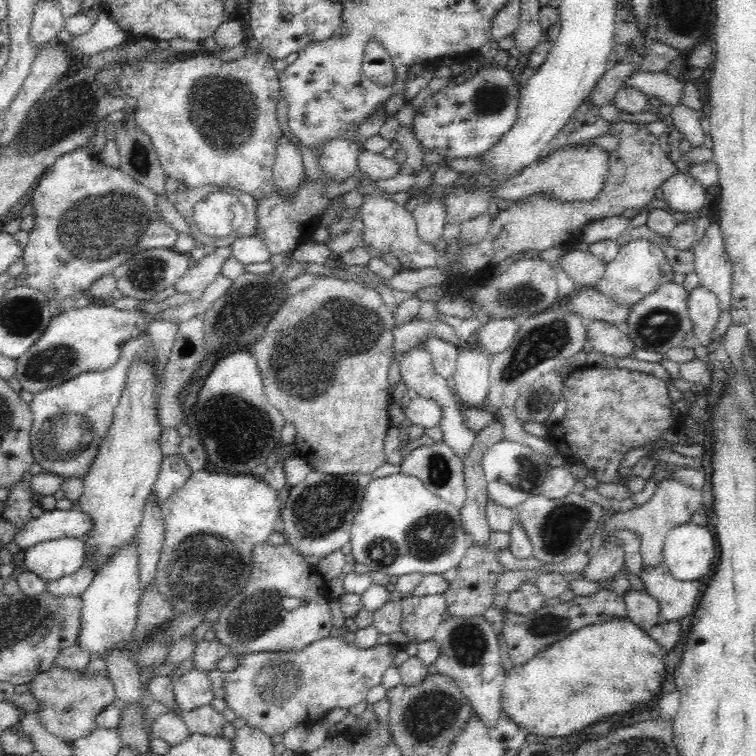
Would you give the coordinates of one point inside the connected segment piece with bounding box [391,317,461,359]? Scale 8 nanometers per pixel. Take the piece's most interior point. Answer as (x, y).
(405, 336)

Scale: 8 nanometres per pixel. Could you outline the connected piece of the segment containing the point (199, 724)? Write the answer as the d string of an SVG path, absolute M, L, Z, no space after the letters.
M205 705L191 711L181 711L180 716L188 727L189 734L220 736L223 734L225 719L212 706Z

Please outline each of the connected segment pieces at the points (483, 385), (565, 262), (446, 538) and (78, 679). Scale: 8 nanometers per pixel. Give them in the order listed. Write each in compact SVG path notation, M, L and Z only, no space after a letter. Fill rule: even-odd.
M473 348L458 350L453 374L458 403L468 407L485 408L489 390L490 355Z
M572 249L559 258L559 266L578 287L592 287L603 277L605 266L590 251Z
M392 474L391 476L384 476L384 478L376 478L372 480L367 487L363 502L361 503L360 510L356 512L356 518L352 522L351 528L351 540L352 544L352 555L356 564L363 564L368 567L370 572L379 571L380 573L388 574L391 576L402 576L404 574L412 574L412 572L420 572L422 574L444 574L450 568L457 568L458 564L462 561L465 556L467 549L470 546L468 536L464 530L464 525L462 525L462 519L460 518L460 511L455 506L452 506L449 502L442 500L440 496L430 492L426 486L414 476L408 476L406 474Z
M53 666L46 672L40 672L30 682L30 693L34 699L40 703L40 708L34 711L44 728L50 733L61 738L64 742L75 741L76 739L87 737L97 724L96 716L102 709L106 709L113 702L112 684L109 673L96 673L95 675L86 675L84 671L66 669Z

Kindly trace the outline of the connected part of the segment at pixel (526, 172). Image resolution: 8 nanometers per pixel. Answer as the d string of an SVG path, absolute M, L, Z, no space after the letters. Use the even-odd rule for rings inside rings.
M596 144L575 147L564 146L546 156L544 160L536 160L518 174L506 179L493 188L497 200L517 200L533 195L546 193L550 197L558 197L562 201L587 201L596 198L603 186L607 173L607 151Z

